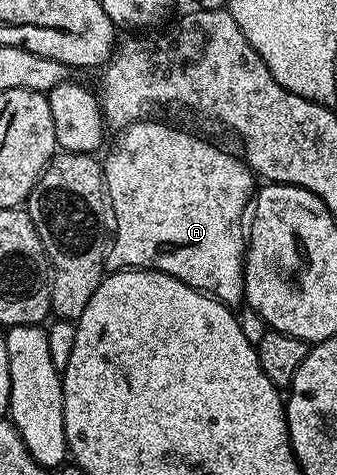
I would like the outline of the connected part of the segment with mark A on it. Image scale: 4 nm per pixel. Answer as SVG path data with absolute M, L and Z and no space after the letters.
M139 121L128 127L121 128L118 140L114 148L107 153L102 163L102 177L106 180L106 198L109 210L112 212L112 242L109 244L106 261L104 264L107 272L113 273L123 269L145 269L148 271L163 271L165 275L176 277L184 281L189 287L195 287L197 291L205 291L206 294L214 296L215 299L234 309L245 300L244 293L244 269L246 268L246 245L247 236L244 234L244 223L242 227L242 214L247 214L248 204L256 191L256 176L246 163L245 158L237 154L229 155L221 151L214 143L193 135L190 131L181 131L178 127L169 127L166 123L150 123L151 121Z

